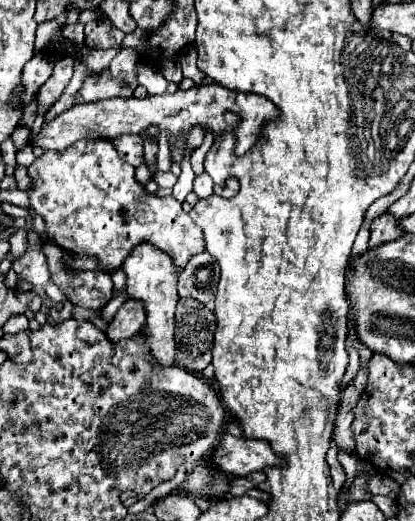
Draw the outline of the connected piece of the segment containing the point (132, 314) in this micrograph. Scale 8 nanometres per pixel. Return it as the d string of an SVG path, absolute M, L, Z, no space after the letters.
M129 298L115 314L113 322L109 324L107 336L115 342L123 338L131 338L135 332L139 332L145 326L145 320L147 320L147 312L143 302Z

